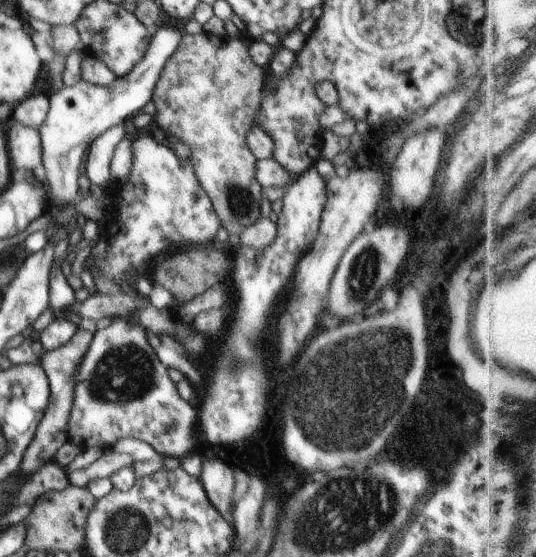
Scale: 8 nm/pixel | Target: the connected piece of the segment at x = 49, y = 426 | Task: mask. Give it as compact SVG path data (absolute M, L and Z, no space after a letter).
M78 327L74 336L59 349L51 350L48 352L43 351L40 357L40 365L46 373L49 382L49 405L45 410L44 416L36 429L33 441L28 445L24 453L20 471L18 471L19 480L24 476L29 476L34 470L40 466L54 460L55 454L58 449L67 443L68 436L68 423L70 420L71 410L73 407L73 398L76 388L76 373L80 363L83 361L86 351L88 351L93 334Z

